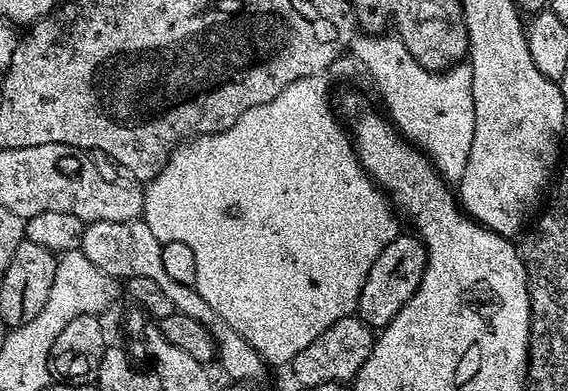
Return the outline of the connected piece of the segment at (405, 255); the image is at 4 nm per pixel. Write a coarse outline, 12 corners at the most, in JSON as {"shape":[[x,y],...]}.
{"shape":[[399,232],[376,256],[356,314],[388,325],[426,267],[421,238]]}

